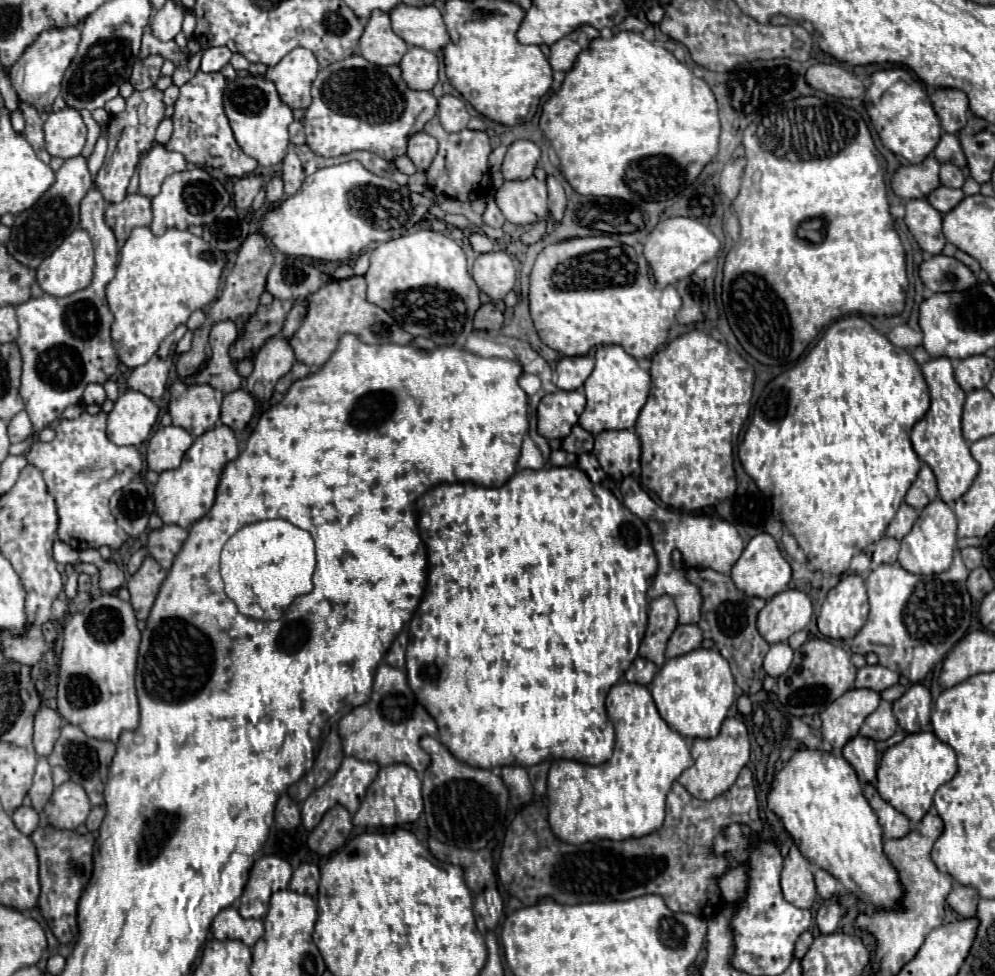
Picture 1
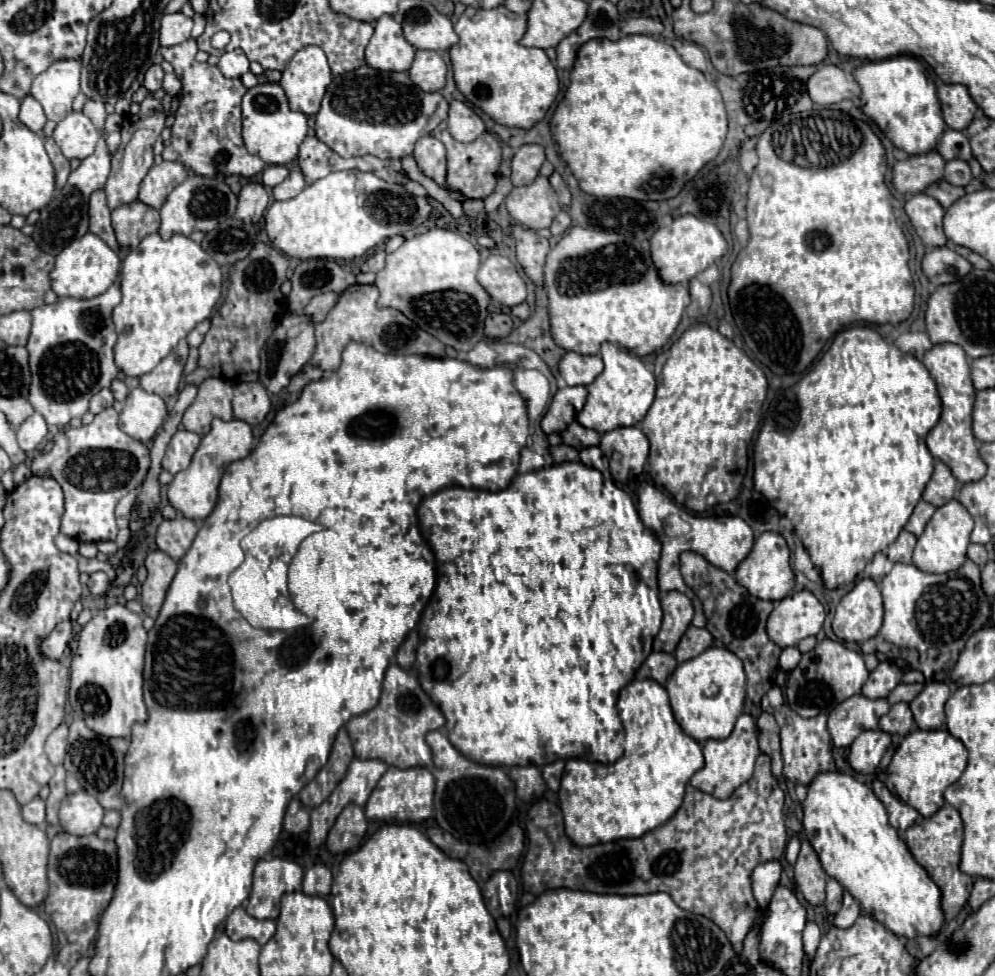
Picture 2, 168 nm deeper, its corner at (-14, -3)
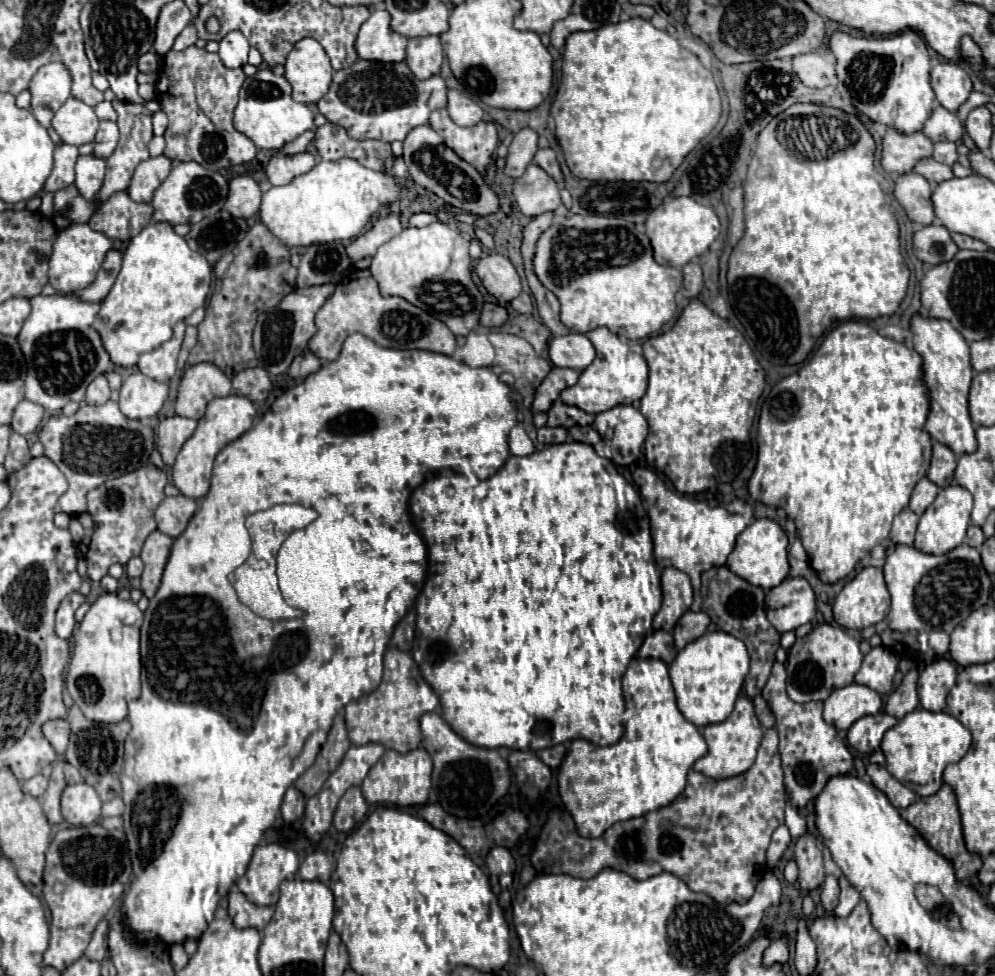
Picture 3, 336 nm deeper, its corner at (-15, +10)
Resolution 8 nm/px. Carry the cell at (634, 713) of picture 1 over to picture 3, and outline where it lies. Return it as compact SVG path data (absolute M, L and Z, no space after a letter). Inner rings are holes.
M634 657L622 677L622 691L626 709L630 713L622 739L610 747L596 747L590 741L576 739L570 743L568 753L558 769L560 797L570 815L574 817L576 829L582 837L600 837L608 827L618 821L642 817L672 803L682 793L686 785L686 773L692 769L694 761L708 753L706 741L696 729L696 725L686 721L680 709L676 707L674 689L664 661Z

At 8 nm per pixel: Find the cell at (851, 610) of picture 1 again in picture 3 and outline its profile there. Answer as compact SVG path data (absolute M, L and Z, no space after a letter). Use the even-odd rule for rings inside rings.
M864 567L844 585L834 603L834 619L846 629L864 629L880 623L890 609L884 575L876 567Z

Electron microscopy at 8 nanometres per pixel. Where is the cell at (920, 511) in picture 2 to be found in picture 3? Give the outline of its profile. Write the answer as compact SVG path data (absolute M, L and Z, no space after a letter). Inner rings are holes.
M926 477L920 479L918 485L916 485L916 489L914 489L914 493L912 493L912 497L910 497L908 509L914 511L916 515L922 515L926 511L926 507L936 499L938 491L940 489L936 485L932 485L932 481L928 481Z

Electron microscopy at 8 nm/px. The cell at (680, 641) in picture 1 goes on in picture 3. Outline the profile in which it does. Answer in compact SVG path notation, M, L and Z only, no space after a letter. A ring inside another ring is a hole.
M694 611L684 613L684 617L680 617L680 621L676 623L676 631L674 631L676 649L680 651L690 641L704 635L708 625L710 625L710 617L706 613L702 613L702 611L700 613L694 613Z

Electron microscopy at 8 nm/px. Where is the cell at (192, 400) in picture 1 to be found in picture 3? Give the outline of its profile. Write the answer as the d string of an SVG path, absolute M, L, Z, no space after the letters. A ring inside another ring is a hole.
M198 363L184 371L178 387L176 413L190 419L200 419L206 405L216 397L228 397L232 383L226 373L212 363Z

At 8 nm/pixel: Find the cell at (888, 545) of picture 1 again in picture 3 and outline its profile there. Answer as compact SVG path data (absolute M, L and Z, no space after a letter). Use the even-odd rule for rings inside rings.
M904 509L900 515L896 515L896 519L892 523L892 533L890 533L892 543L912 545L916 527L918 527L918 515L912 513L910 509Z

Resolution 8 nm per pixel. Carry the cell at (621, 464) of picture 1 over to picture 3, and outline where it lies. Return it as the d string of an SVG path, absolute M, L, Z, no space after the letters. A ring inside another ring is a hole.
M616 405L598 413L592 427L610 445L612 461L616 465L630 465L640 457L648 435L648 423L636 407Z

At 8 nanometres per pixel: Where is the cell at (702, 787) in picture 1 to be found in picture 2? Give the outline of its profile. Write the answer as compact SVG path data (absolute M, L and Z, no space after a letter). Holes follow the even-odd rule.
M741 714L737 718L737 724L729 738L725 740L707 740L703 744L703 756L705 766L693 774L691 786L695 786L701 792L707 792L715 798L729 798L741 784L745 784L753 776L755 760L759 756L759 744L757 744L757 730L755 720L749 714Z

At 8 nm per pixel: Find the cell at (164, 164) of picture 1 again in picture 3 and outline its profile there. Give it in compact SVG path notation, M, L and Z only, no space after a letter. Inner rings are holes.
M158 155L142 161L134 171L132 183L128 187L128 195L138 203L150 203L154 191L168 177L170 171L172 171L172 159L168 159L166 155Z

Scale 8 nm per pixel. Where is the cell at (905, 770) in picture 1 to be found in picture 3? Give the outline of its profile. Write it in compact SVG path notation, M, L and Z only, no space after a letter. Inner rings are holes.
M914 709L904 719L900 719L882 741L882 751L886 755L886 769L902 785L908 785L916 795L928 797L942 787L942 771L948 763L958 763L970 749L970 731L950 713L932 713L926 709Z

